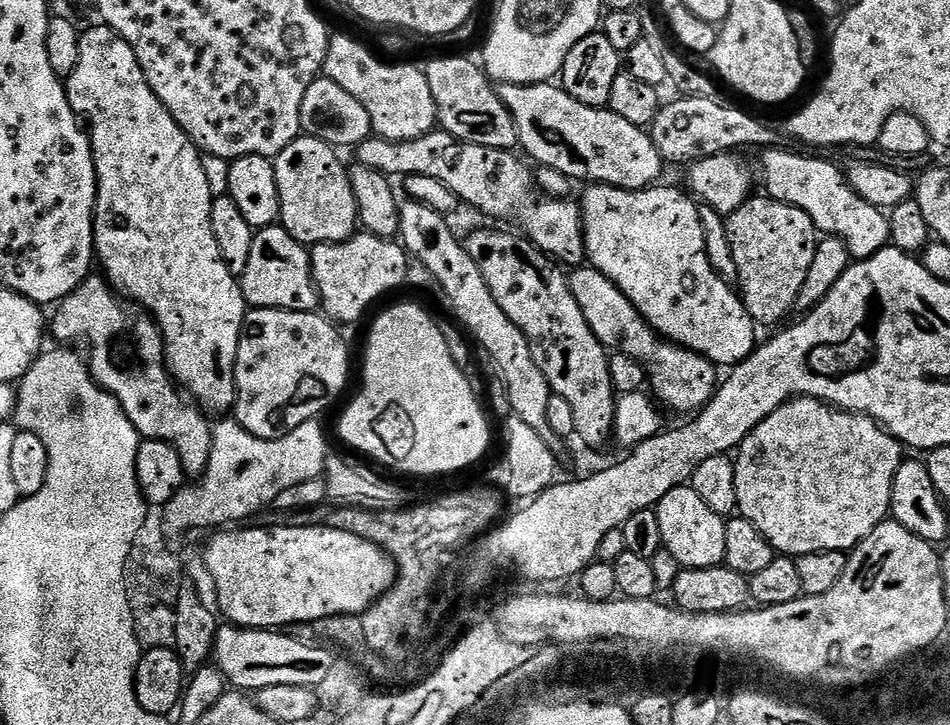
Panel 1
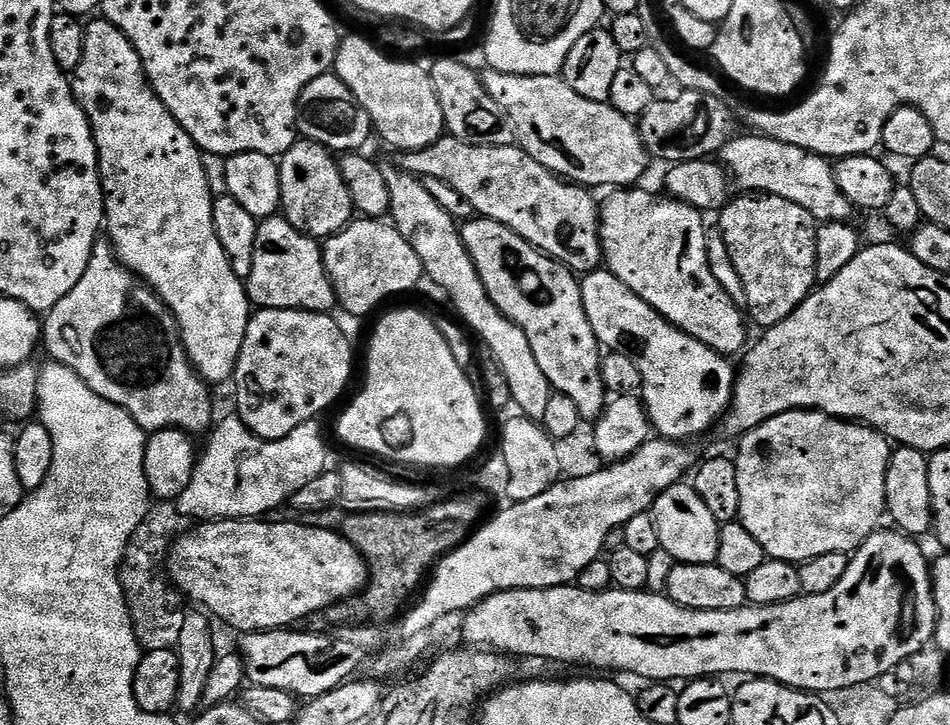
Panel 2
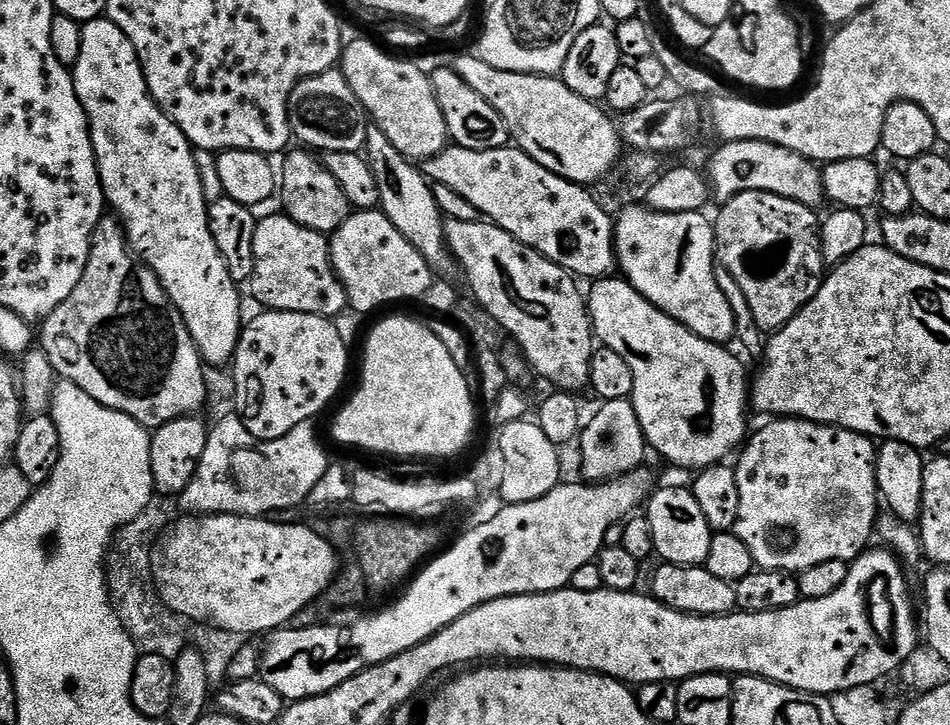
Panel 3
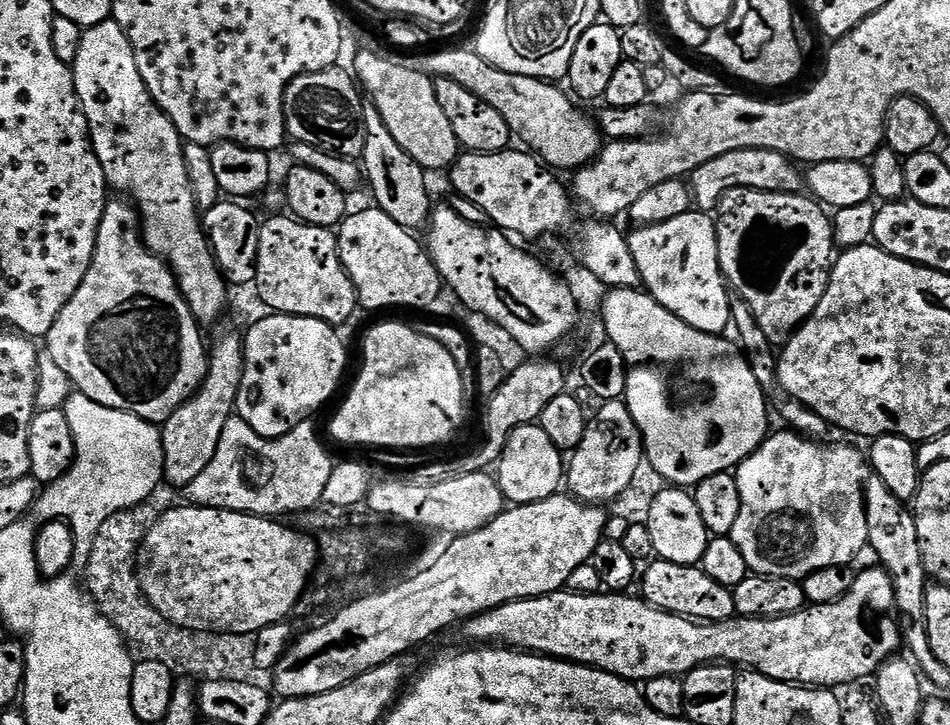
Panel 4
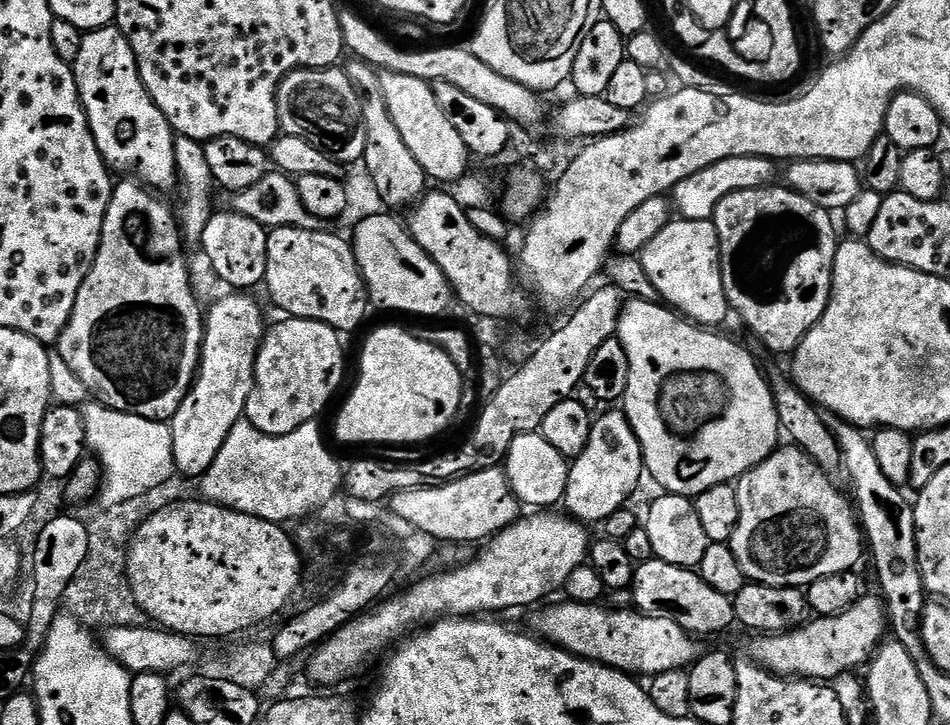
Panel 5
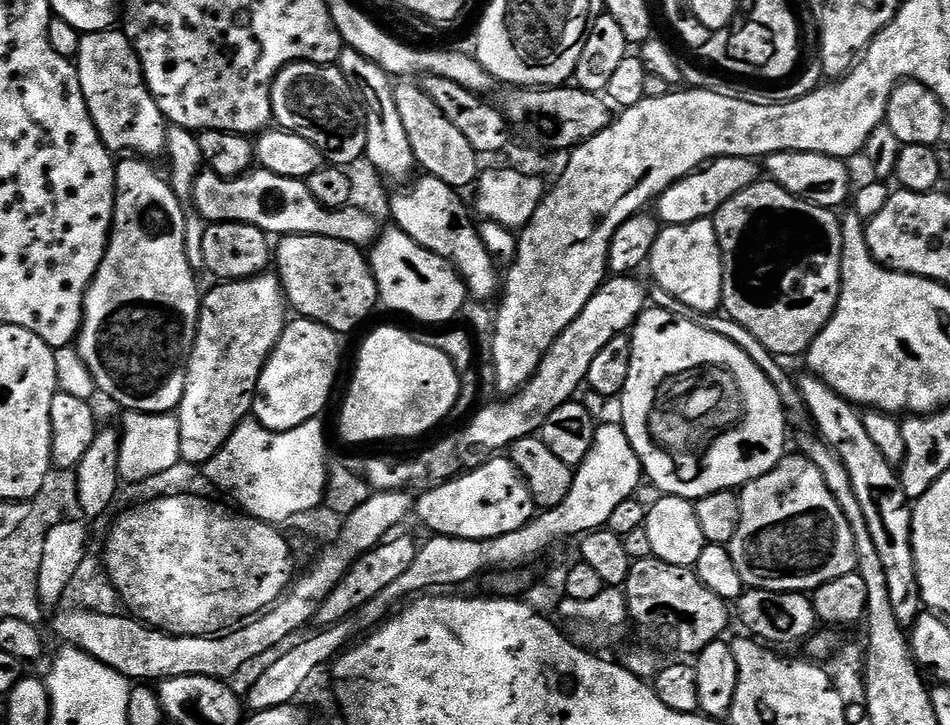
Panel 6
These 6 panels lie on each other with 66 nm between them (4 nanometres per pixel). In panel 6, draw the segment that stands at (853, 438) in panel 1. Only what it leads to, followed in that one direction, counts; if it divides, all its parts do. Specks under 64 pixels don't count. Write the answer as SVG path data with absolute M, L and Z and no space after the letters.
M785 455L778 466L770 470L770 474L762 474L762 478L745 484L739 489L738 495L738 534L734 534L727 550L734 558L734 566L738 566L738 574L742 574L745 589L761 588L775 592L811 594L826 582L834 582L834 578L842 578L842 574L857 571L854 534L851 533L846 515L839 508L834 494L827 489L818 466L804 455Z

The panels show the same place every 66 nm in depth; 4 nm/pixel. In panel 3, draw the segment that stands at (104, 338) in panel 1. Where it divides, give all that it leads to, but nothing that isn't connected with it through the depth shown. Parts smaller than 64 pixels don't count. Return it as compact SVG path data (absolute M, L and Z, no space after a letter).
M115 215L100 217L82 282L78 282L74 294L43 321L38 340L57 377L78 385L94 398L94 402L124 412L149 430L161 428L166 422L183 416L197 415L208 400L208 380L204 377L206 365L200 359L194 338L190 338L190 330L178 306L172 304L151 268L137 259L128 247L124 229Z

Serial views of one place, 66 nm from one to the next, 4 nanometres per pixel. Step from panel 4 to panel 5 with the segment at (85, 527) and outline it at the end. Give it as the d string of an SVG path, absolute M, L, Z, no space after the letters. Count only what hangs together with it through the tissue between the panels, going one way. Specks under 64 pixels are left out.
M88 402L83 405L84 429L88 439L87 447L94 451L95 459L100 461L102 487L98 492L98 500L104 506L126 502L130 498L138 498L138 494L146 494L146 490L154 489L173 479L176 472L174 462L174 446L172 445L171 427L163 420L147 420L132 412L119 412L113 408L105 408L99 402Z

